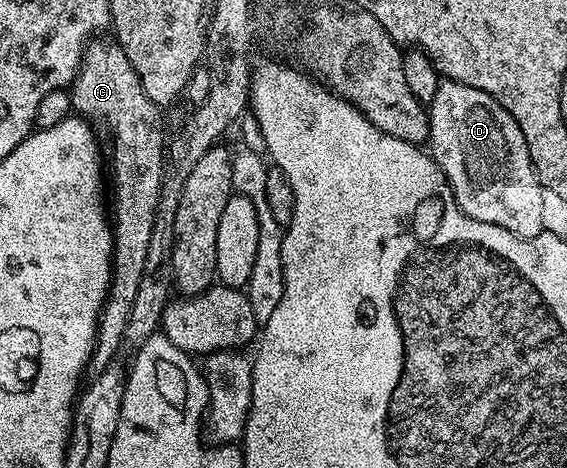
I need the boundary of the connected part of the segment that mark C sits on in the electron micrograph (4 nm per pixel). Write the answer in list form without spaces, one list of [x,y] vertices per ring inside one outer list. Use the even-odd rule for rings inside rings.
[[[102,35],[86,42],[78,74],[74,77],[74,84],[69,90],[70,103],[75,114],[94,123],[107,121],[111,131],[114,132],[114,205],[112,201],[114,270],[110,273],[110,289],[106,293],[106,302],[102,305],[102,314],[98,316],[98,335],[94,352],[90,355],[88,369],[94,375],[110,368],[117,358],[114,356],[118,353],[118,347],[123,346],[128,327],[128,315],[132,315],[141,276],[144,275],[144,261],[147,258],[149,243],[156,237],[154,216],[158,213],[158,205],[160,209],[162,178],[168,162],[166,154],[168,133],[166,135],[166,125],[162,122],[163,110],[156,103],[152,103],[148,95],[144,95],[144,87],[140,87],[140,77],[136,75],[136,71],[132,71],[132,63],[128,63],[128,55],[124,55],[117,40],[107,37]]]

